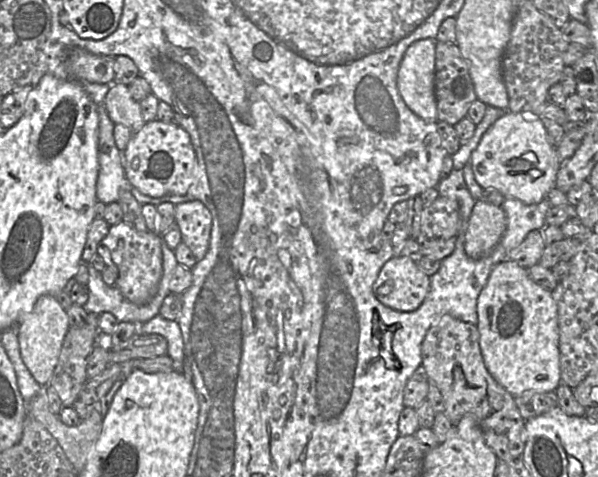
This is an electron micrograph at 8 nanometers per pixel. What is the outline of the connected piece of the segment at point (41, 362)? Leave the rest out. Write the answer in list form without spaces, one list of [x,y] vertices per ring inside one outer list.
[[[42,295],[35,302],[32,310],[23,314],[17,323],[22,361],[40,386],[47,385],[58,362],[63,340],[70,327],[67,313],[55,296]]]

